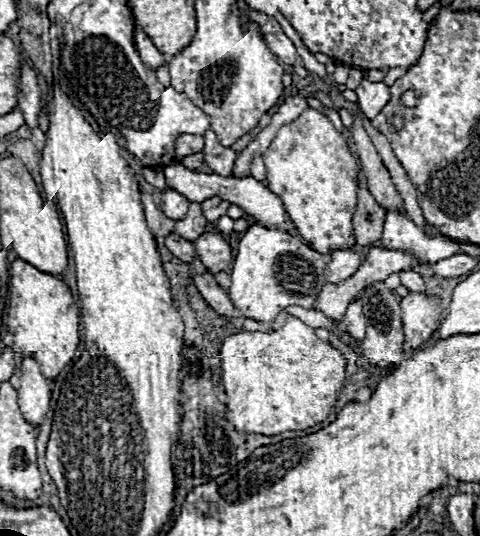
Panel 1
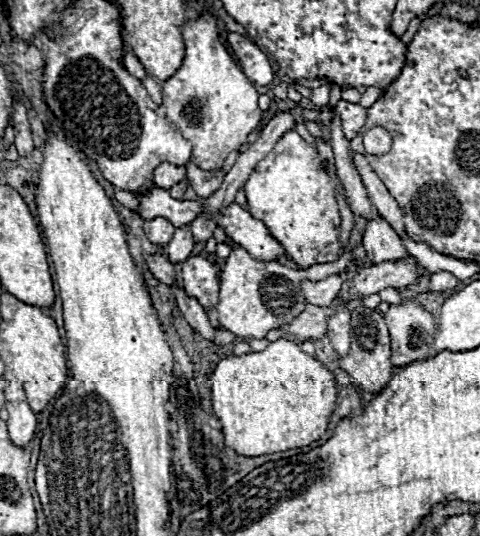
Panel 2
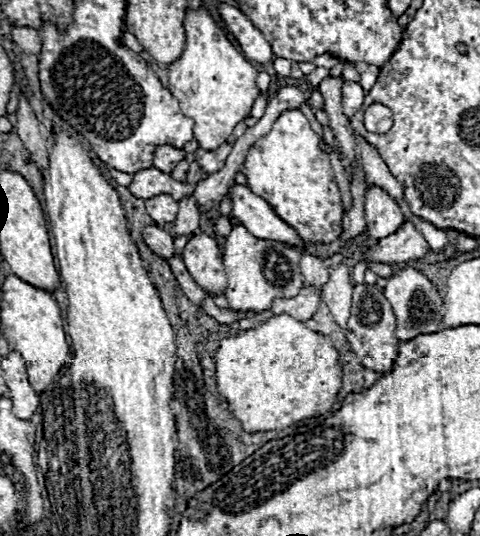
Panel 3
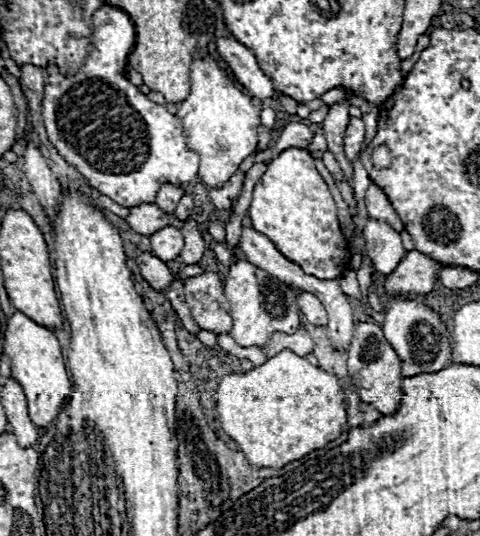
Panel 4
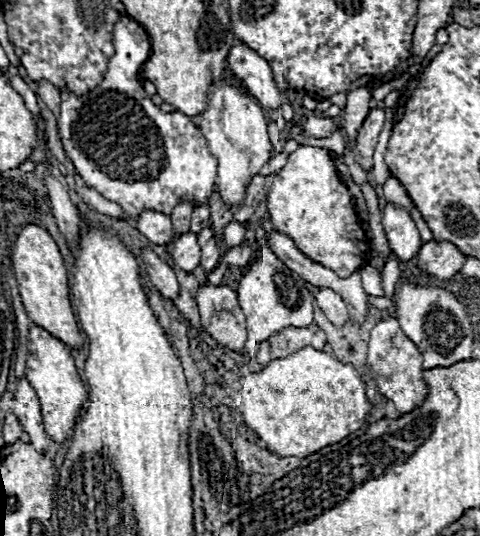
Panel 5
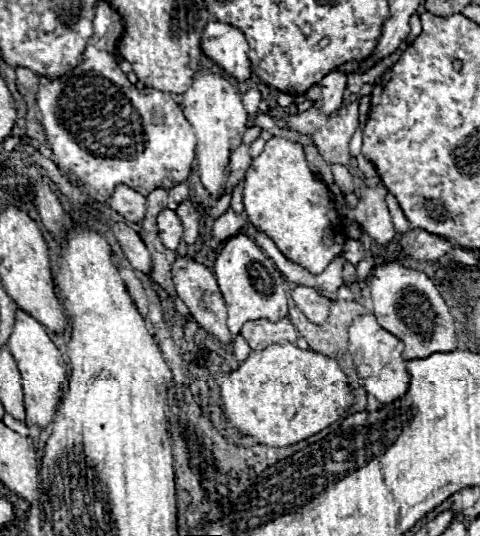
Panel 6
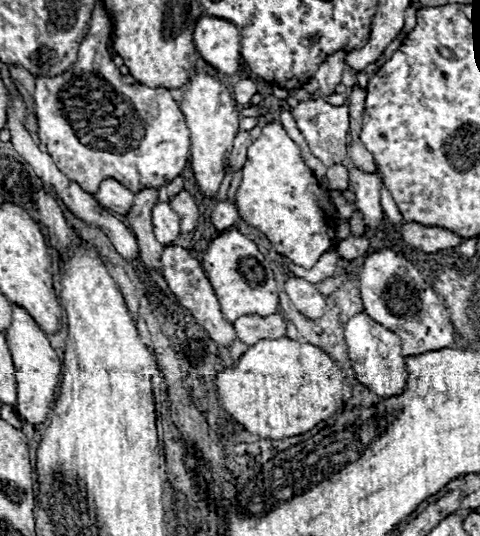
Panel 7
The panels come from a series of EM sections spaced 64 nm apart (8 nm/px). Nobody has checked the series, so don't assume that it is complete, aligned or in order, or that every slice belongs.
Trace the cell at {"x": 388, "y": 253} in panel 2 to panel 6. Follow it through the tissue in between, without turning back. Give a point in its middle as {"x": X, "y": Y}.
{"x": 372, "y": 214}

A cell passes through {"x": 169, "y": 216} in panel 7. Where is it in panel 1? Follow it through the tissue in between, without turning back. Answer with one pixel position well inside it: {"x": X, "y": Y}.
{"x": 175, "y": 206}

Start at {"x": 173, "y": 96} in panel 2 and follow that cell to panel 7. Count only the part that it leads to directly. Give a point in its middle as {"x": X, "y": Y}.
{"x": 212, "y": 113}

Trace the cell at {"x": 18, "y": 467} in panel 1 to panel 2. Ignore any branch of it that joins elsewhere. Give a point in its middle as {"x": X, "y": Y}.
{"x": 0, "y": 491}

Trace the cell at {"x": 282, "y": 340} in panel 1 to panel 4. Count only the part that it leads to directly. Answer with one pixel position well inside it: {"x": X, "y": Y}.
{"x": 279, "y": 413}

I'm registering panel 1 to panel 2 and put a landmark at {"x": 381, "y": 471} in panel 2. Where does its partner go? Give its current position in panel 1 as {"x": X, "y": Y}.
{"x": 390, "y": 451}

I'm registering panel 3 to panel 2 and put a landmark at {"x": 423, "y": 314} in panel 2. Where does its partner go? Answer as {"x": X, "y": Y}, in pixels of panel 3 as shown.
{"x": 426, "y": 291}

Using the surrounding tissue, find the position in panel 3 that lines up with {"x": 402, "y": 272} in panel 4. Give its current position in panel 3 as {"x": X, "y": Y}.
{"x": 399, "y": 234}

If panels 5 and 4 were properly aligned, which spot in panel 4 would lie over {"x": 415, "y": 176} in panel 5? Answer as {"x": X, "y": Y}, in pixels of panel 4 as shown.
{"x": 396, "y": 182}

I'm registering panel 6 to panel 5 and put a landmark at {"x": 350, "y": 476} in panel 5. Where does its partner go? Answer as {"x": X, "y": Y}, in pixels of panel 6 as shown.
{"x": 329, "y": 468}

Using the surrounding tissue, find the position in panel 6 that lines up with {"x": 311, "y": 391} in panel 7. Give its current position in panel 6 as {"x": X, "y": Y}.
{"x": 318, "y": 397}

